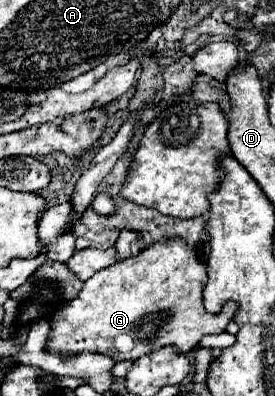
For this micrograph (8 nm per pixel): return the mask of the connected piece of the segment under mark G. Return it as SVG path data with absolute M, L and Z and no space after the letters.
M161 240L161 242L155 242L151 244L151 248L145 248L141 250L137 256L131 256L131 258L125 258L125 260L119 260L115 262L113 266L107 266L103 270L99 270L97 274L93 274L81 288L79 296L65 302L51 318L51 332L49 332L49 340L47 340L47 350L51 352L67 352L67 354L79 354L79 352L99 352L99 354L107 354L111 356L115 362L119 360L137 360L157 348L163 348L163 346L177 346L179 352L189 352L191 348L195 348L199 344L199 340L205 336L205 334L219 334L227 328L227 324L233 320L235 316L235 304L229 300L227 304L223 304L223 308L219 310L219 314L209 314L203 306L203 288L205 288L205 282L207 282L207 264L201 260L201 254L193 248L187 248L187 244L183 244L183 240Z

